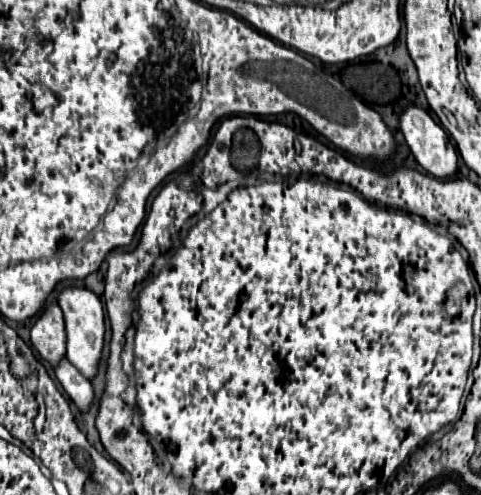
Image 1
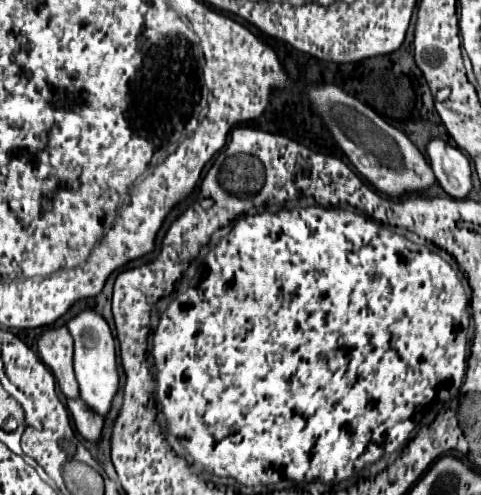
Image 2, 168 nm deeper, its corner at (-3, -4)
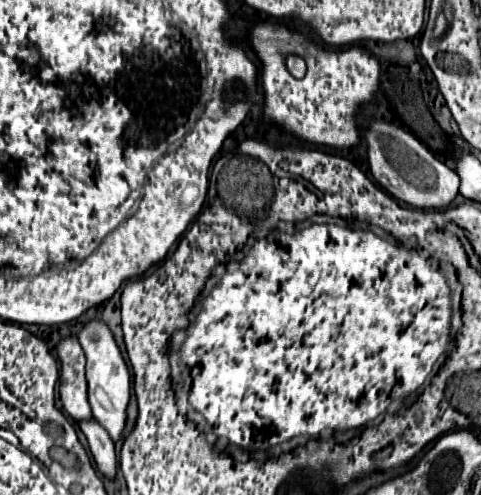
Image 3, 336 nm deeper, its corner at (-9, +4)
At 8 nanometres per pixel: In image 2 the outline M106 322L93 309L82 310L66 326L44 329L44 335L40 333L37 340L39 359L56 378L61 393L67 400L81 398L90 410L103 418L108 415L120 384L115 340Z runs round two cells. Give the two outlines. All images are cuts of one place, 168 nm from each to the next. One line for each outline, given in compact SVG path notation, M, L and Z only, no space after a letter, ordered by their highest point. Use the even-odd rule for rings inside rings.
M90 308L82 310L66 325L73 339L73 366L80 398L90 410L103 418L108 415L112 399L118 393L118 384L120 384L115 340L106 322L102 315Z
M67 326L48 327L42 333L37 340L39 359L50 369L67 400L80 398L73 366L73 339Z

